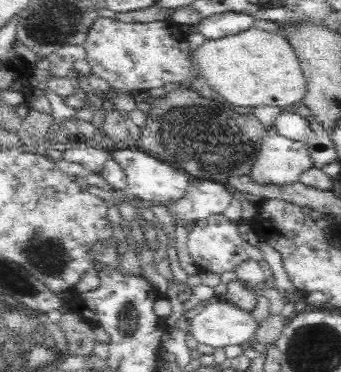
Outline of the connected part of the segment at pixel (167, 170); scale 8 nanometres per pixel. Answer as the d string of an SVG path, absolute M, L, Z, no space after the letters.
M136 147L131 150L112 148L110 154L111 159L113 159L113 161L123 169L123 173L125 173L127 190L141 200L157 200L158 202L179 200L179 198L185 194L187 186L189 186L191 182L189 176L173 170L173 168L167 164L159 162L158 159L152 158Z

